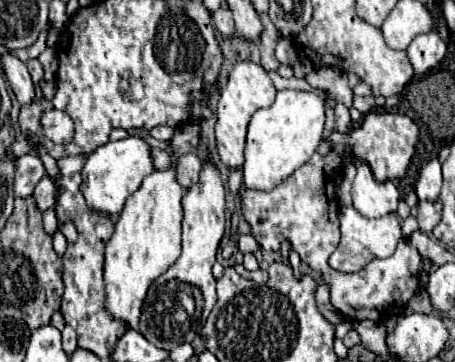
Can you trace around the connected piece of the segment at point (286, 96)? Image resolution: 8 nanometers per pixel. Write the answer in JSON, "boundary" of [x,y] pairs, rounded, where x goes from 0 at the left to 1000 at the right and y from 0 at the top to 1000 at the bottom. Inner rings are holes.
{"boundary":[[[615,249],[593,298],[567,304],[549,343],[536,409],[536,514],[554,525],[598,525],[646,470],[681,442],[712,365],[712,276],[686,254]]]}

